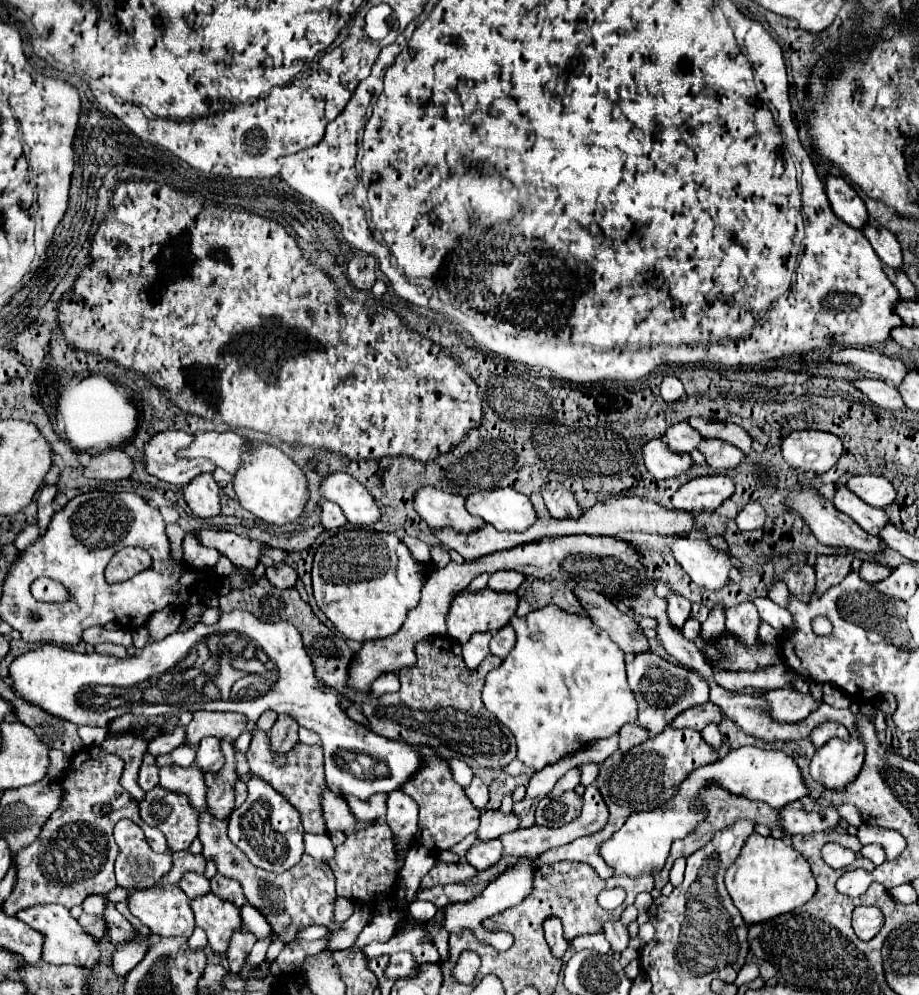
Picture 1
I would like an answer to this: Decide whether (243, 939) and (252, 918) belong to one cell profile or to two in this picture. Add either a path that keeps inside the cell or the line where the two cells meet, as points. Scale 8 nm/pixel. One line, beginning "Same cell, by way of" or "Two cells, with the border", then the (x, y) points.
Two cells, with the border (242, 925), (244, 925), (244, 927), (246, 927), (248, 931), (251, 931), (252, 935), (255, 935), (258, 939)

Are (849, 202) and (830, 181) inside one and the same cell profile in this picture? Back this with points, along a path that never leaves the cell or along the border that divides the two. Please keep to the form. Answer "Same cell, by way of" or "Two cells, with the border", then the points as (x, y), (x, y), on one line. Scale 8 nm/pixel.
Same cell, by way of (833, 196)

